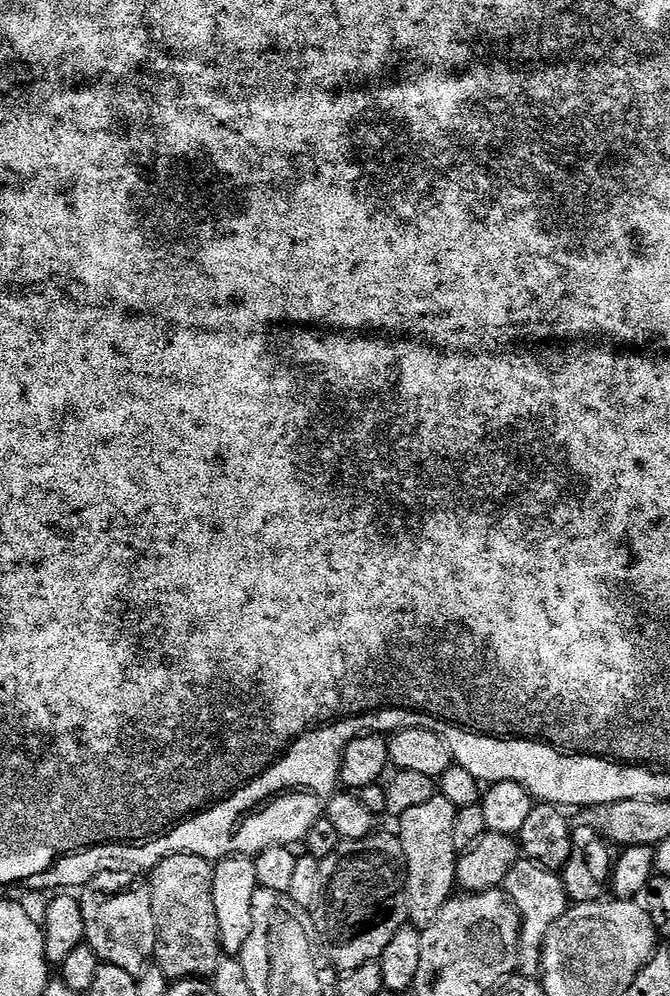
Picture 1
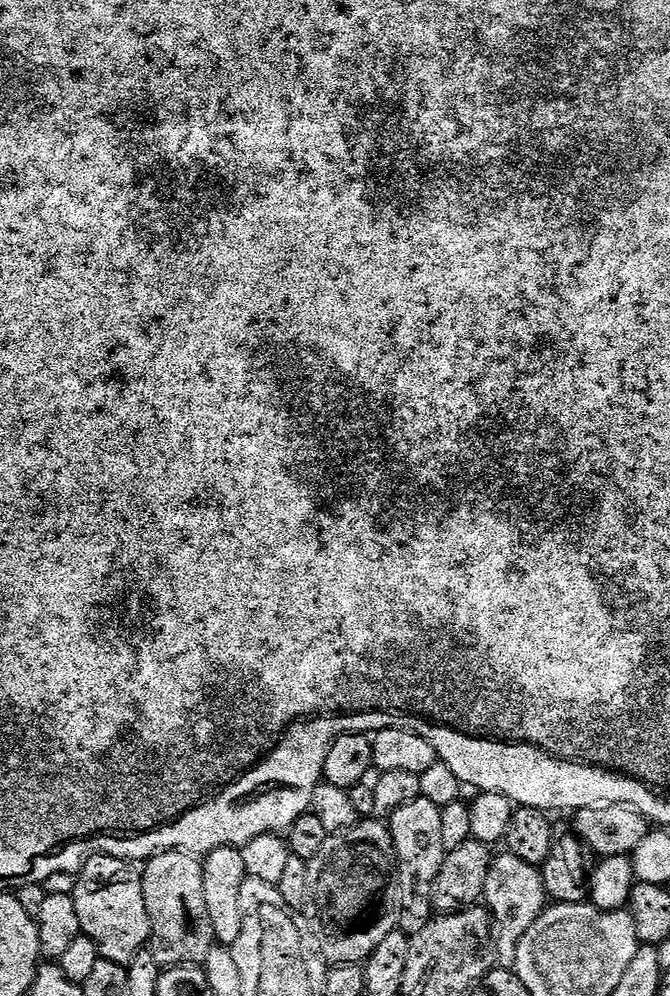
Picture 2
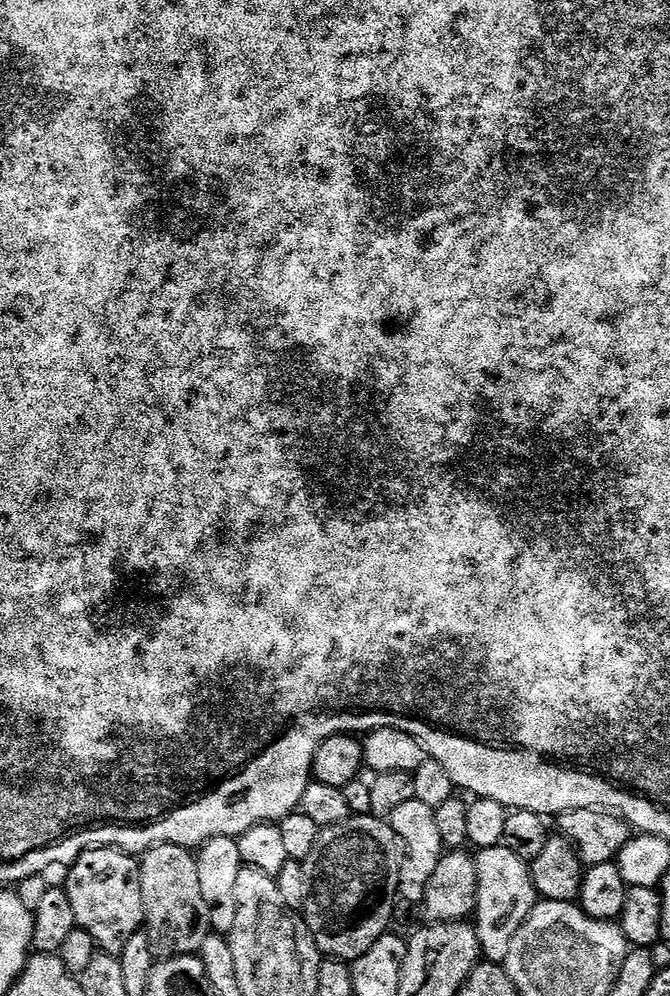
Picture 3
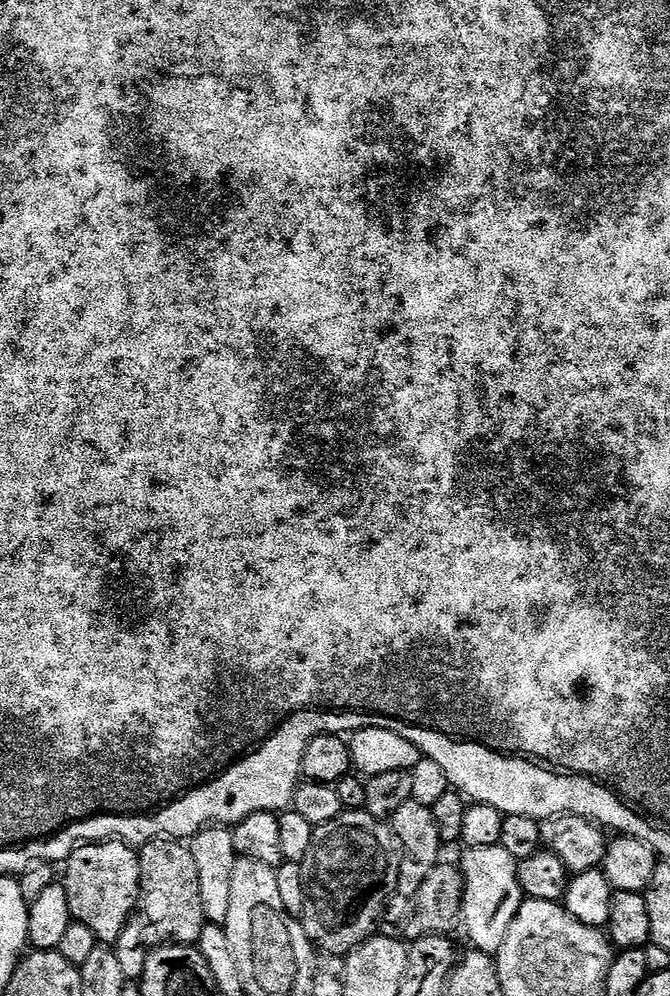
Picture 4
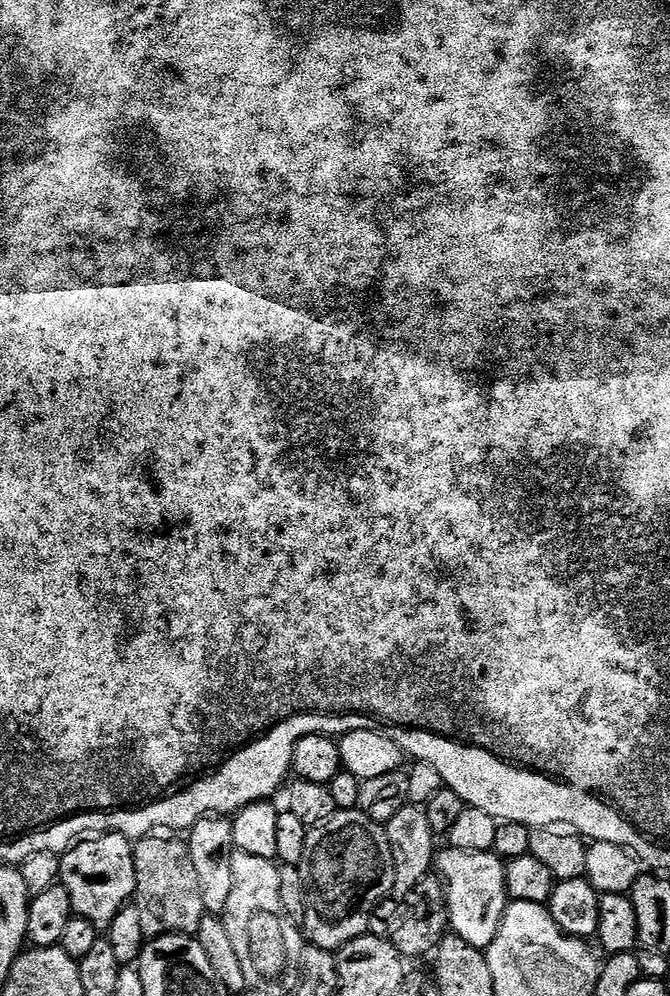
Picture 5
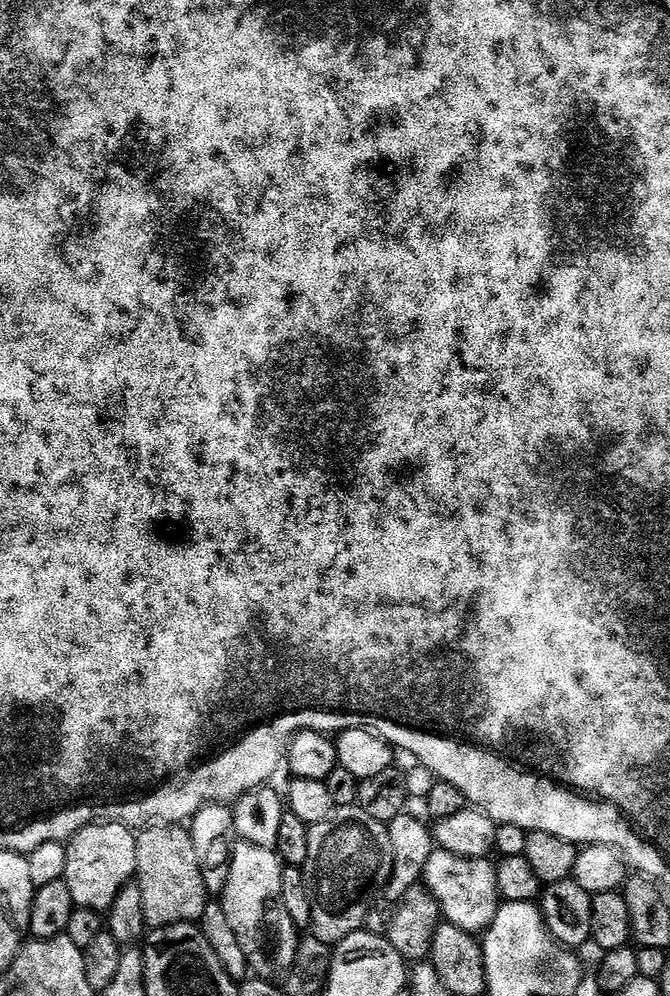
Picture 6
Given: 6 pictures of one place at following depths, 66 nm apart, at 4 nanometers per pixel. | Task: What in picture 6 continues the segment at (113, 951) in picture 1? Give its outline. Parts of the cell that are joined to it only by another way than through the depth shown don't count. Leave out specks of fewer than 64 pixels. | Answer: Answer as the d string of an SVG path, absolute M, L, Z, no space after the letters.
M88 824L66 844L66 870L63 880L77 908L106 914L120 891L133 883L136 875L136 837L124 824Z

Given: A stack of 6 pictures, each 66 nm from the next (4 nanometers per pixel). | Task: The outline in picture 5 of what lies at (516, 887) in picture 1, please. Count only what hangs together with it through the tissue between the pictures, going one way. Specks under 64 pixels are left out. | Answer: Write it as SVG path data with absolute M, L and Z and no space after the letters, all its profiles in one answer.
M444 846L434 857L435 871L443 883L448 899L448 922L451 931L470 942L470 946L481 950L487 950L494 942L498 926L510 903L504 866L505 861L495 851L458 850Z

